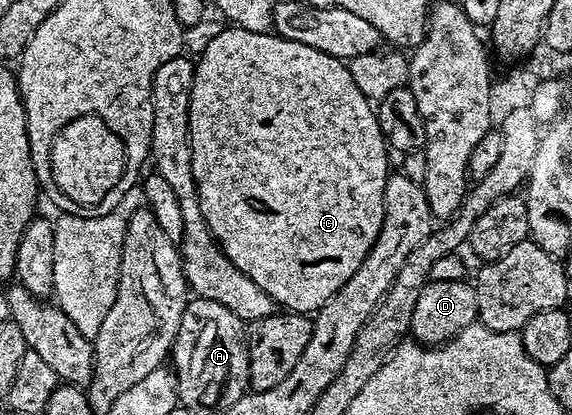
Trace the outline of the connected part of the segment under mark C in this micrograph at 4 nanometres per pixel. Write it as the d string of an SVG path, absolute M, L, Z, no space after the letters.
M234 25L224 28L197 55L189 99L193 177L199 190L201 213L229 261L237 265L237 269L241 269L249 281L261 285L261 289L273 297L276 305L289 311L314 313L325 305L325 301L329 301L329 297L333 297L333 293L341 289L341 285L345 285L345 281L349 281L349 277L353 277L353 273L357 273L361 261L365 261L369 249L373 249L377 233L381 233L381 221L385 213L385 185L389 174L389 148L379 128L379 116L372 100L361 93L361 89L357 89L357 81L353 81L350 66L344 60L334 59L329 57L329 53L309 49L309 45L289 41L274 33L253 33Z

